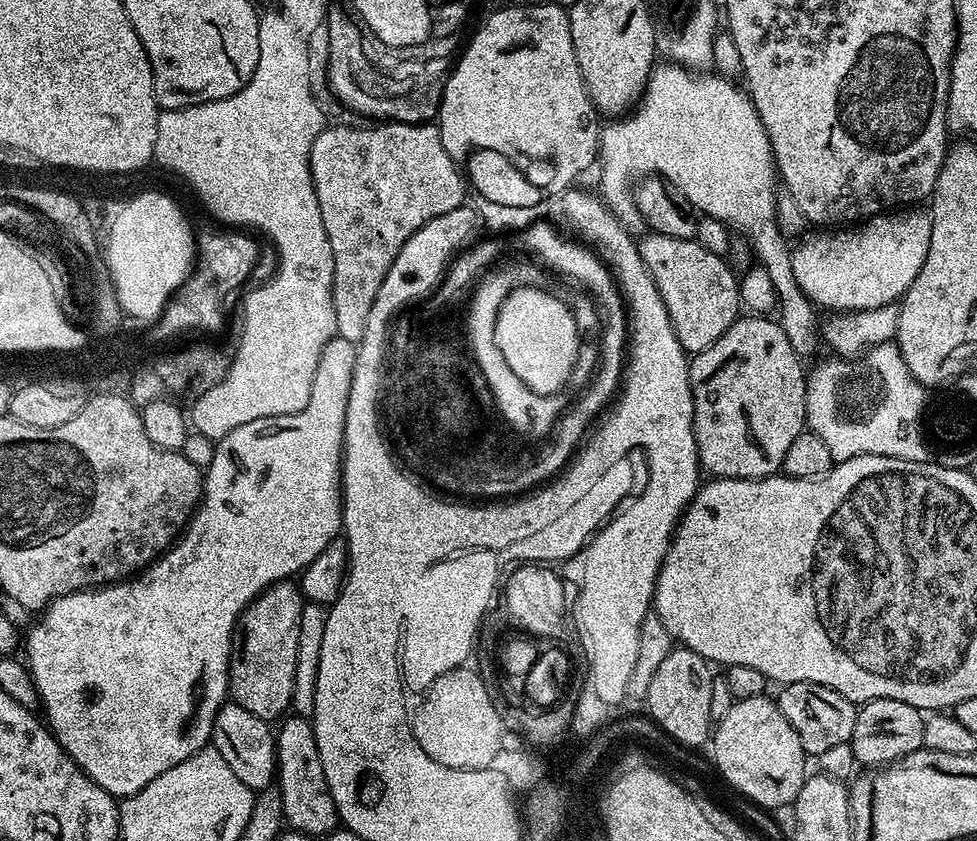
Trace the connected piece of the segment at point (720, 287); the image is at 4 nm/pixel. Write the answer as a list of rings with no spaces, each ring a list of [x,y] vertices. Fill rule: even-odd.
[[[657,232],[648,234],[643,241],[639,241],[638,247],[658,290],[662,294],[662,302],[670,314],[670,322],[676,331],[676,337],[685,352],[695,354],[714,346],[726,330],[741,315],[742,305],[740,302],[740,286],[737,273],[728,269],[728,260],[723,256],[715,256],[706,250],[696,240],[683,240],[682,238],[670,238]]]

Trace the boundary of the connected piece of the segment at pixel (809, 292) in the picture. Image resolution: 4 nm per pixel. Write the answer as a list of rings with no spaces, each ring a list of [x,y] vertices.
[[[900,210],[839,230],[812,230],[792,252],[792,274],[804,296],[829,313],[872,311],[895,305],[918,278],[926,250],[930,250],[932,213]]]

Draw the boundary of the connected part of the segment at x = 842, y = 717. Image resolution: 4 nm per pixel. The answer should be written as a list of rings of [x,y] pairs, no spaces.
[[[796,682],[783,685],[776,694],[780,713],[794,728],[805,755],[818,758],[822,752],[842,743],[849,743],[854,732],[857,705],[829,687],[817,683]]]

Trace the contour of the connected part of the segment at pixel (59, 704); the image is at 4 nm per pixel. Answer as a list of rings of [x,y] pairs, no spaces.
[[[333,336],[332,341],[322,350],[322,358],[318,364],[318,370],[315,374],[314,386],[310,392],[310,402],[302,410],[298,410],[294,414],[282,414],[281,416],[267,416],[266,418],[254,418],[254,422],[246,422],[246,426],[238,426],[234,430],[230,430],[225,434],[216,446],[214,454],[214,462],[210,462],[210,466],[204,472],[204,494],[196,509],[192,514],[191,520],[188,521],[182,535],[169,547],[168,551],[163,553],[159,558],[152,561],[147,568],[143,569],[139,574],[133,575],[131,578],[125,578],[119,582],[113,582],[107,586],[97,586],[94,588],[85,588],[83,592],[71,592],[65,596],[59,596],[53,600],[47,608],[43,609],[40,621],[33,626],[28,632],[28,658],[26,657],[26,665],[32,673],[32,680],[36,684],[39,692],[39,699],[42,701],[42,707],[48,711],[46,715],[46,723],[52,730],[56,741],[61,744],[64,751],[68,753],[76,766],[84,771],[98,787],[108,791],[112,796],[117,798],[127,798],[138,794],[138,790],[142,790],[150,782],[154,782],[154,778],[158,778],[162,774],[166,774],[166,770],[170,770],[174,766],[178,766],[178,762],[186,762],[194,754],[198,754],[203,748],[209,747],[212,739],[212,727],[216,721],[218,710],[229,699],[228,690],[228,664],[232,660],[232,637],[236,631],[236,626],[240,615],[244,609],[252,603],[256,597],[261,596],[271,584],[279,584],[287,581],[289,578],[295,577],[310,566],[310,562],[314,562],[314,558],[318,558],[318,554],[322,554],[322,550],[326,550],[326,546],[332,540],[337,539],[341,535],[342,525],[344,522],[344,506],[342,503],[342,465],[344,462],[344,423],[348,414],[348,399],[350,398],[350,388],[352,379],[354,378],[354,370],[356,366],[356,349],[357,345],[353,341],[342,338],[341,336]]]

